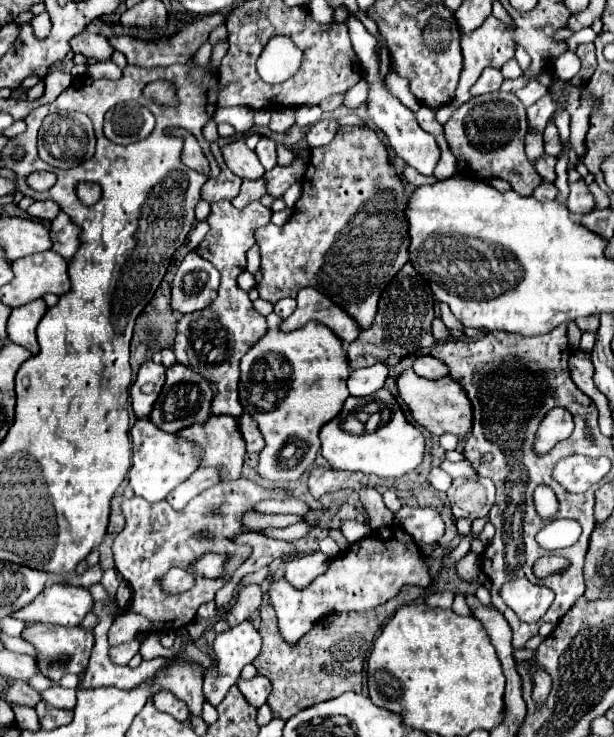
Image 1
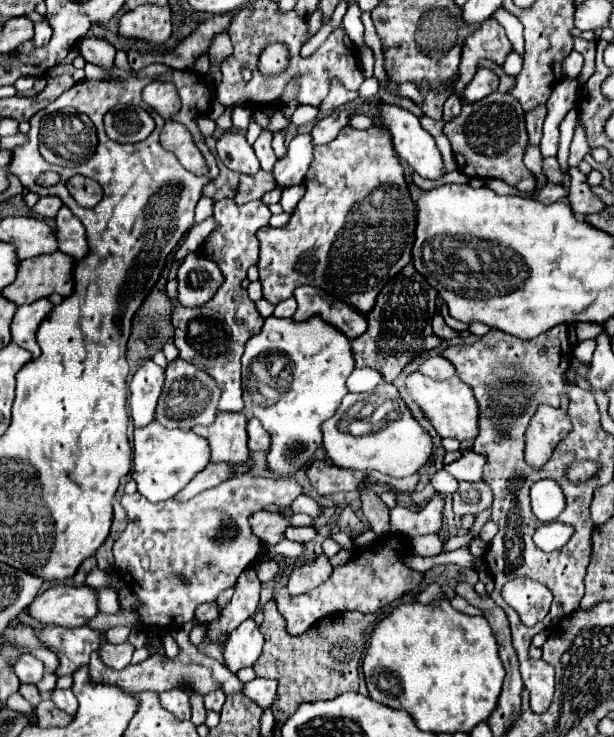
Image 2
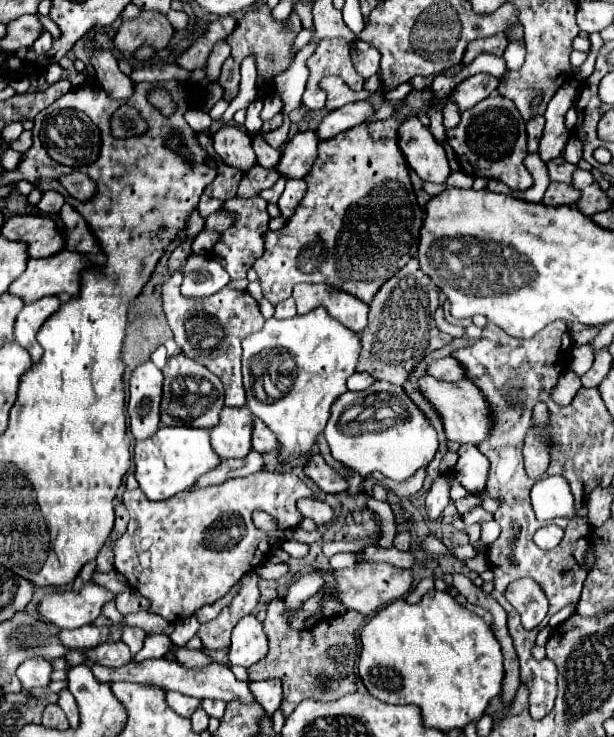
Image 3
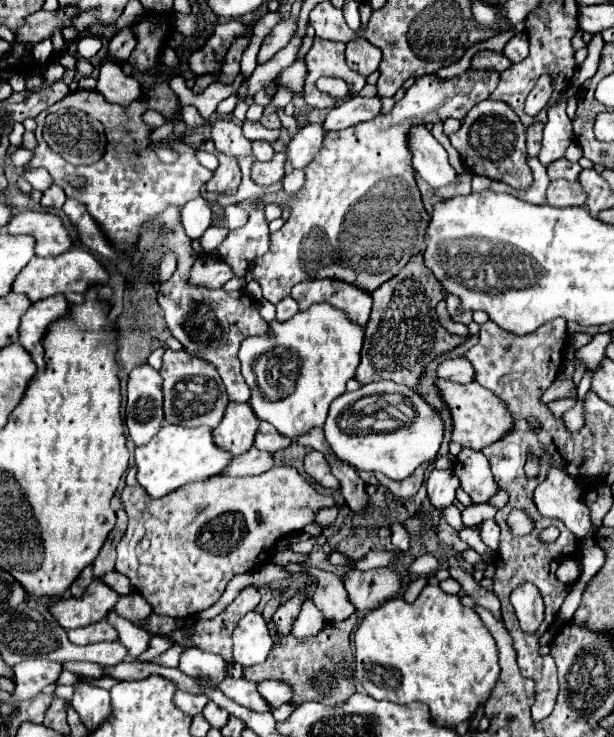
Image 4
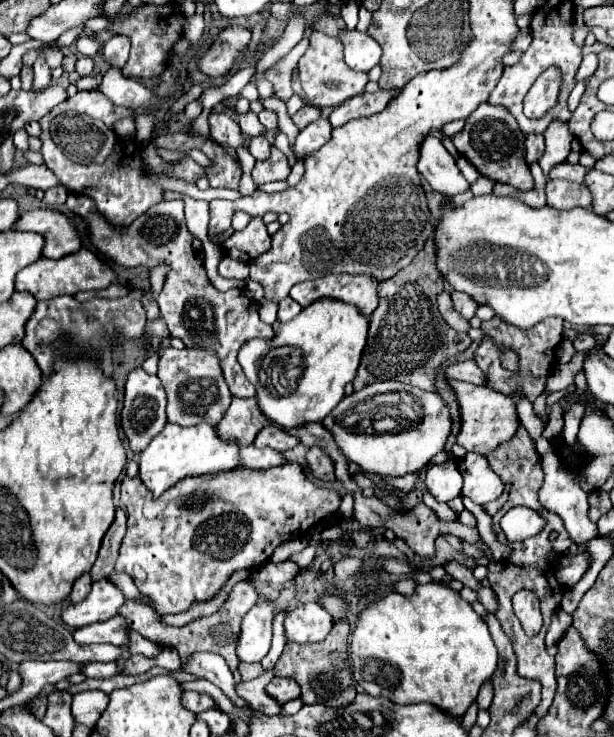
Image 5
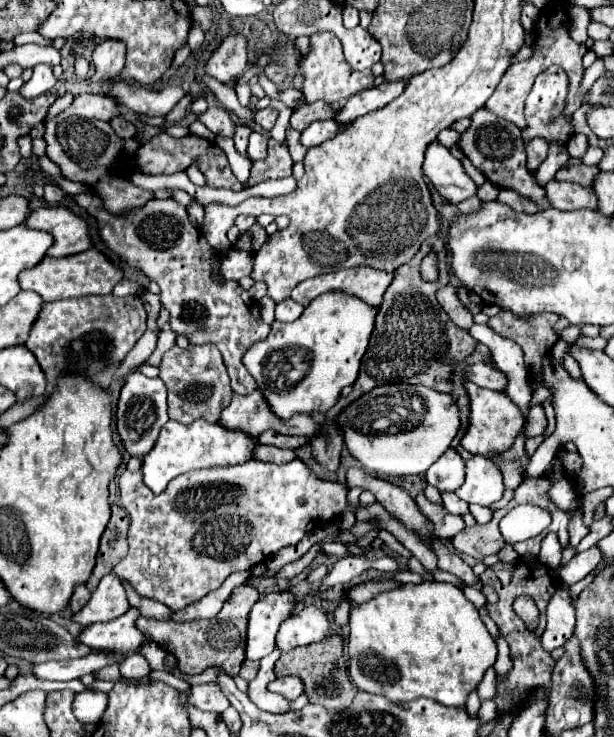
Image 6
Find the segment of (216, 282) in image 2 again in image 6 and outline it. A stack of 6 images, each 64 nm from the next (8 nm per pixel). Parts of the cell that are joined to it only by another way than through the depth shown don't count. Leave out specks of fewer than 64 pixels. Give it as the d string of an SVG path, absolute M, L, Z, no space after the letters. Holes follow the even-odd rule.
M228 250L222 258L222 276L226 280L240 280L242 276L250 276L254 268L254 256L246 250Z

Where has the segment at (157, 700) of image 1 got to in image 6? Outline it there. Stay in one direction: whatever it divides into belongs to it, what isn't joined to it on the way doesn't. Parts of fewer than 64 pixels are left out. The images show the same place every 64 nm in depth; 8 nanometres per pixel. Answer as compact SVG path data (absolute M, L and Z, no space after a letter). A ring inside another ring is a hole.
M218 682L192 686L192 690L188 694L188 702L200 710L208 710L208 712L216 712L216 714L222 714L230 706L230 700L226 698L226 694L222 692Z

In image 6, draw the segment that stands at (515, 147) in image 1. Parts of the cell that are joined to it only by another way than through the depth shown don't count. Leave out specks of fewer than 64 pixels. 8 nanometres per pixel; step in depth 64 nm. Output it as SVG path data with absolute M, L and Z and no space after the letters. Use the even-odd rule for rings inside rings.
M480 108L472 116L472 124L468 132L462 134L458 146L466 154L466 158L498 188L518 192L520 196L532 200L540 210L546 210L550 206L546 192L536 184L534 176L526 170L526 150L524 150L524 142L520 136L520 128L516 128L512 122L500 120L486 108Z

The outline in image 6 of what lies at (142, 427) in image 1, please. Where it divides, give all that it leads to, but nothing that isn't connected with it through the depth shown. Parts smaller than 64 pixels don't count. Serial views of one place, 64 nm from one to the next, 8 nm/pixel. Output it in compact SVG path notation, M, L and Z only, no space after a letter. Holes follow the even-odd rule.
M204 418L194 420L192 424L180 424L176 420L168 420L160 432L160 438L152 452L142 458L142 474L144 484L154 492L160 494L166 490L168 482L184 472L200 470L200 468L214 468L214 466L228 466L228 464L242 464L254 458L258 442L254 436L242 430L228 430L220 422L208 422Z

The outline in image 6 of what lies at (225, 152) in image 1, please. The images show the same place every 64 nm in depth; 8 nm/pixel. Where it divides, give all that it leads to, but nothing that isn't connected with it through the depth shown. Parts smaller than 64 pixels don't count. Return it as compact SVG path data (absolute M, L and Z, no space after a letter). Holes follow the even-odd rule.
M210 106L206 112L198 116L198 120L214 134L218 136L232 136L234 134L234 122L230 118L230 112L222 106Z

